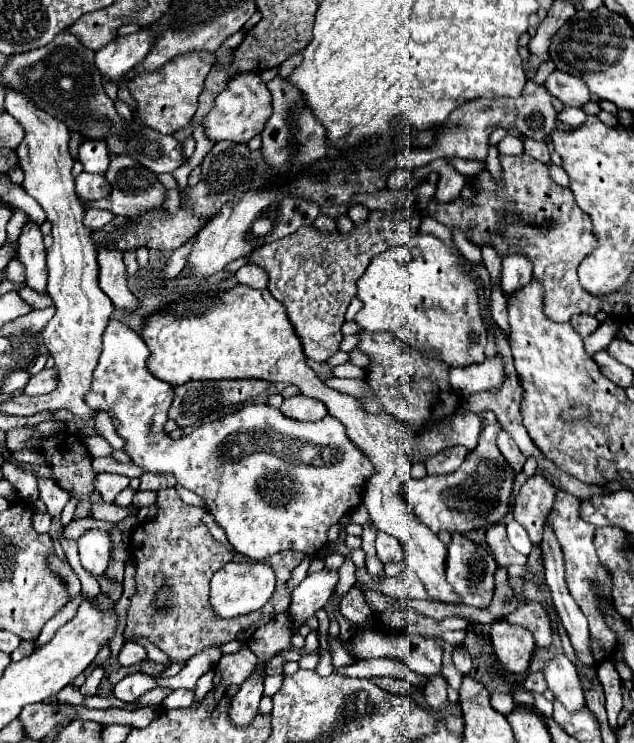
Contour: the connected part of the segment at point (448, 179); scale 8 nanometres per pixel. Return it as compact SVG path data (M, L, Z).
M445 159L439 161L431 161L424 167L411 171L412 175L419 181L423 182L431 172L439 173L439 183L437 183L437 193L435 193L435 201L439 203L447 203L459 197L461 189L465 187L465 177L455 171L453 165L449 165Z

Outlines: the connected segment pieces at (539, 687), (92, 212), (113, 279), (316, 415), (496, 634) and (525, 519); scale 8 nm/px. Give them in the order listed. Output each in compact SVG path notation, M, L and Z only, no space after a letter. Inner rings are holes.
M535 671L535 673L529 673L525 677L525 689L533 691L533 693L543 693L547 689L547 683L545 683L545 677L541 671Z
M87 209L85 211L85 217L83 217L83 225L91 231L97 231L101 229L103 225L107 225L115 215L109 213L109 211L103 211L103 209Z
M99 251L99 287L107 297L111 297L111 303L115 309L121 309L123 313L133 313L139 307L137 297L127 287L127 271L121 255L117 251Z
M299 393L299 395L293 395L283 401L281 413L285 413L291 419L297 419L297 421L319 421L321 417L327 415L327 409L321 401Z
M495 621L489 629L489 639L497 659L507 671L515 675L527 673L537 649L535 639L527 629L507 621Z
M535 473L527 479L513 501L513 519L523 525L533 545L539 545L543 539L543 521L549 515L553 499L555 487L545 477Z

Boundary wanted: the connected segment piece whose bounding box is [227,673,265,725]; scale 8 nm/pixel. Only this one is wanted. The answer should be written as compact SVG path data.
M261 673L259 677L247 679L231 699L227 715L231 717L233 725L249 725L251 717L257 715L257 707L263 695L263 679L265 679L265 673Z

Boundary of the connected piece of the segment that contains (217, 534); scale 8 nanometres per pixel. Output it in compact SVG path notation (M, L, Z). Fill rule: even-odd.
M175 489L159 491L157 505L159 515L147 523L139 523L131 533L131 555L137 561L137 591L127 611L125 635L131 635L131 639L147 637L165 655L169 655L173 663L187 663L205 647L221 647L229 641L247 643L261 625L269 623L289 607L291 593L287 591L287 581L291 579L291 571L305 559L303 553L295 551L275 553L269 559L277 577L277 589L265 607L249 613L247 617L217 619L209 607L209 581L215 571L229 561L235 561L233 545L227 541L223 527L215 525L207 509L185 505ZM163 585L171 585L171 601L167 601L167 609L151 613L151 601Z

